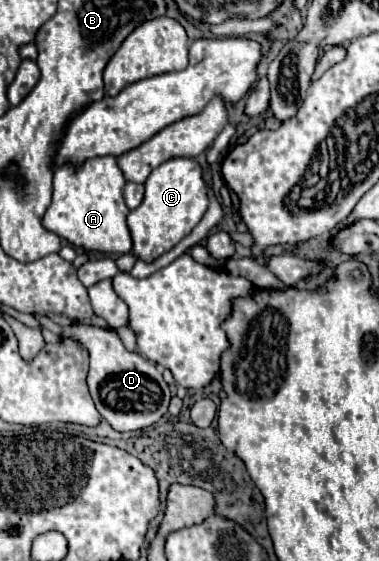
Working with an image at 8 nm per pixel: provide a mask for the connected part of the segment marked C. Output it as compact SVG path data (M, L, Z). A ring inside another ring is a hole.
M174 157L156 167L144 183L146 195L140 207L130 211L128 227L132 233L132 253L144 261L154 261L162 253L170 251L182 237L186 237L204 217L208 209L206 183L202 167L196 159Z

